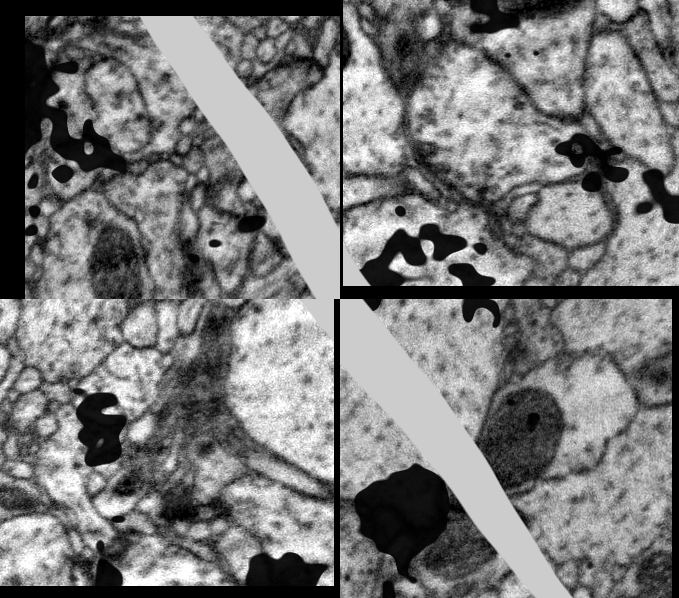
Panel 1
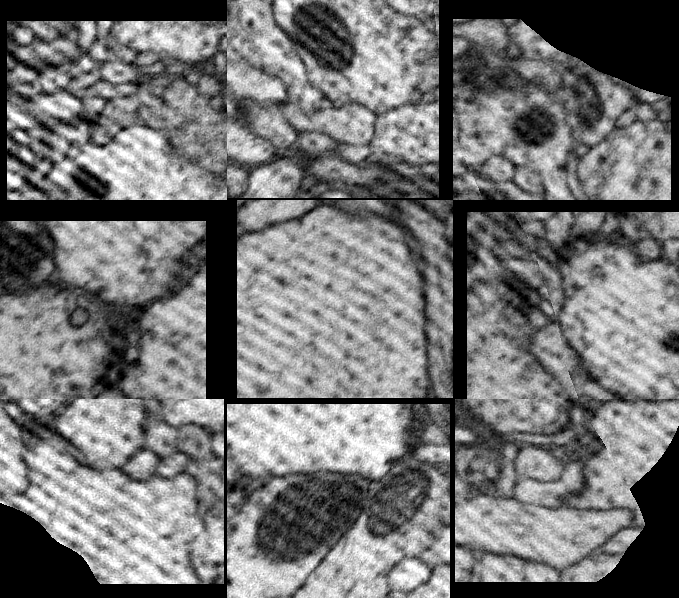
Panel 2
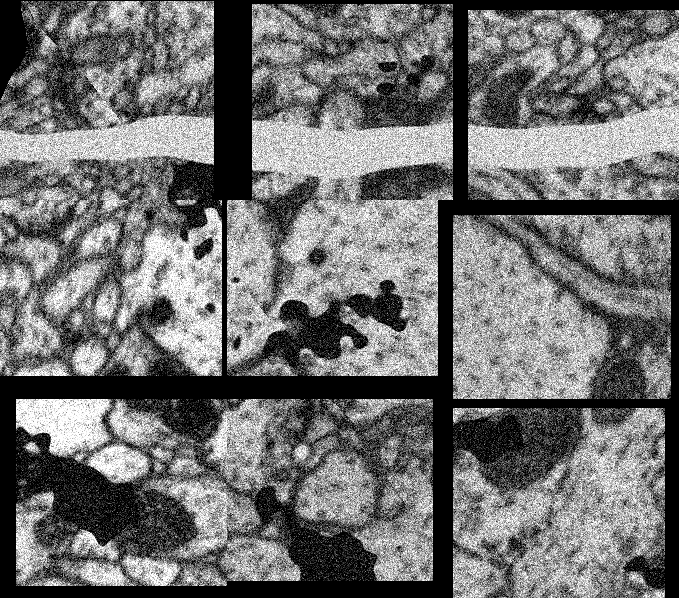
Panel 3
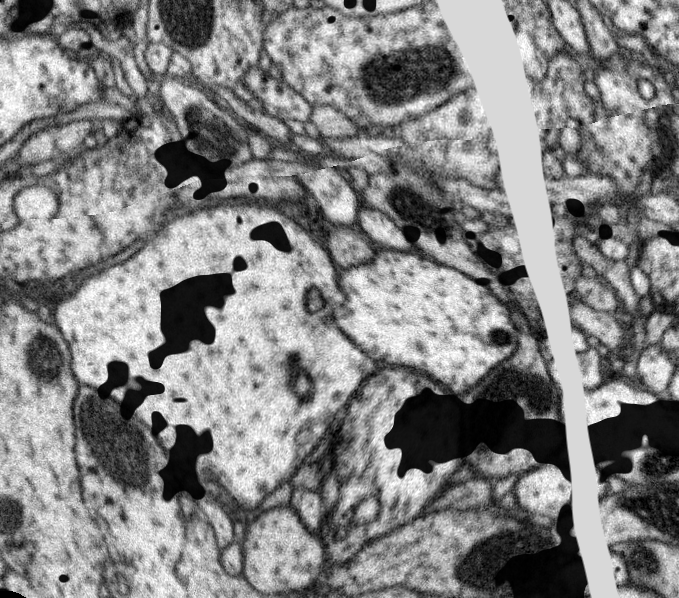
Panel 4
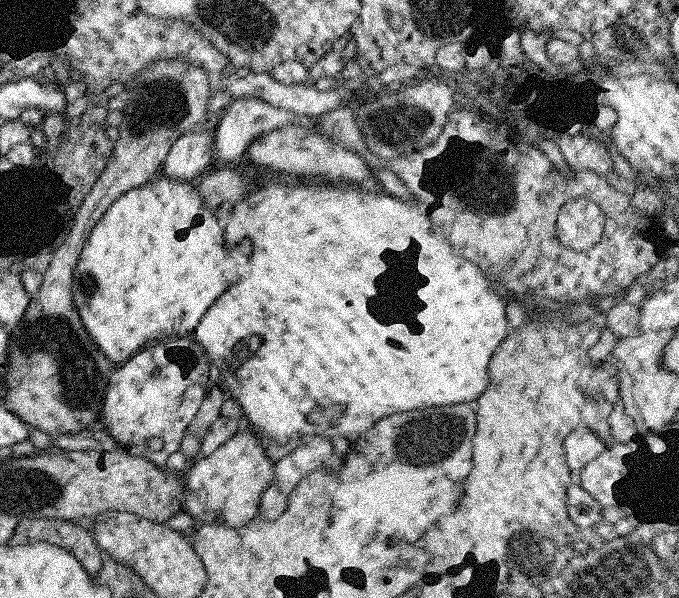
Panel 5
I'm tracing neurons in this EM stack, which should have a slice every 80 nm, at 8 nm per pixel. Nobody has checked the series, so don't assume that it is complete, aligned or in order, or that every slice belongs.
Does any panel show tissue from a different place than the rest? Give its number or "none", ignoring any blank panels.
none

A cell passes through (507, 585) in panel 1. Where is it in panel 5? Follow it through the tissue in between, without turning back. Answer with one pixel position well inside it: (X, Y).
(584, 444)

